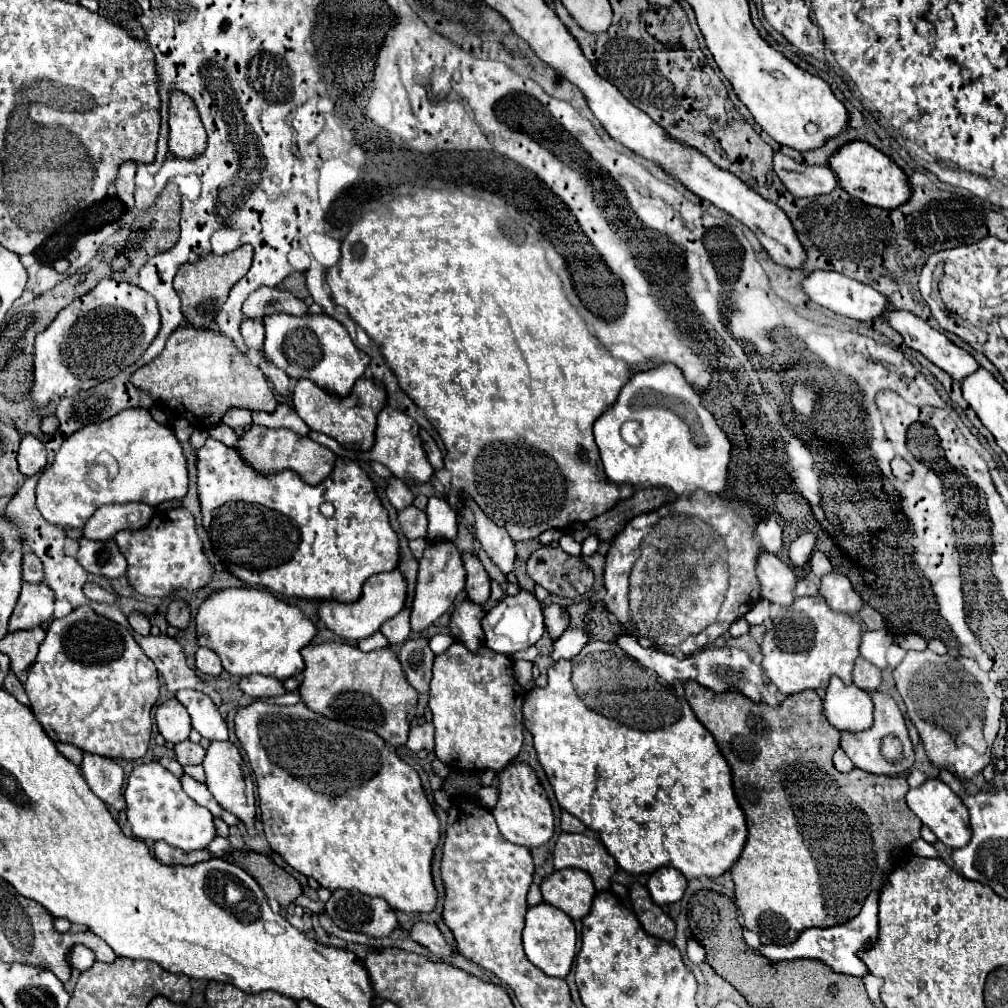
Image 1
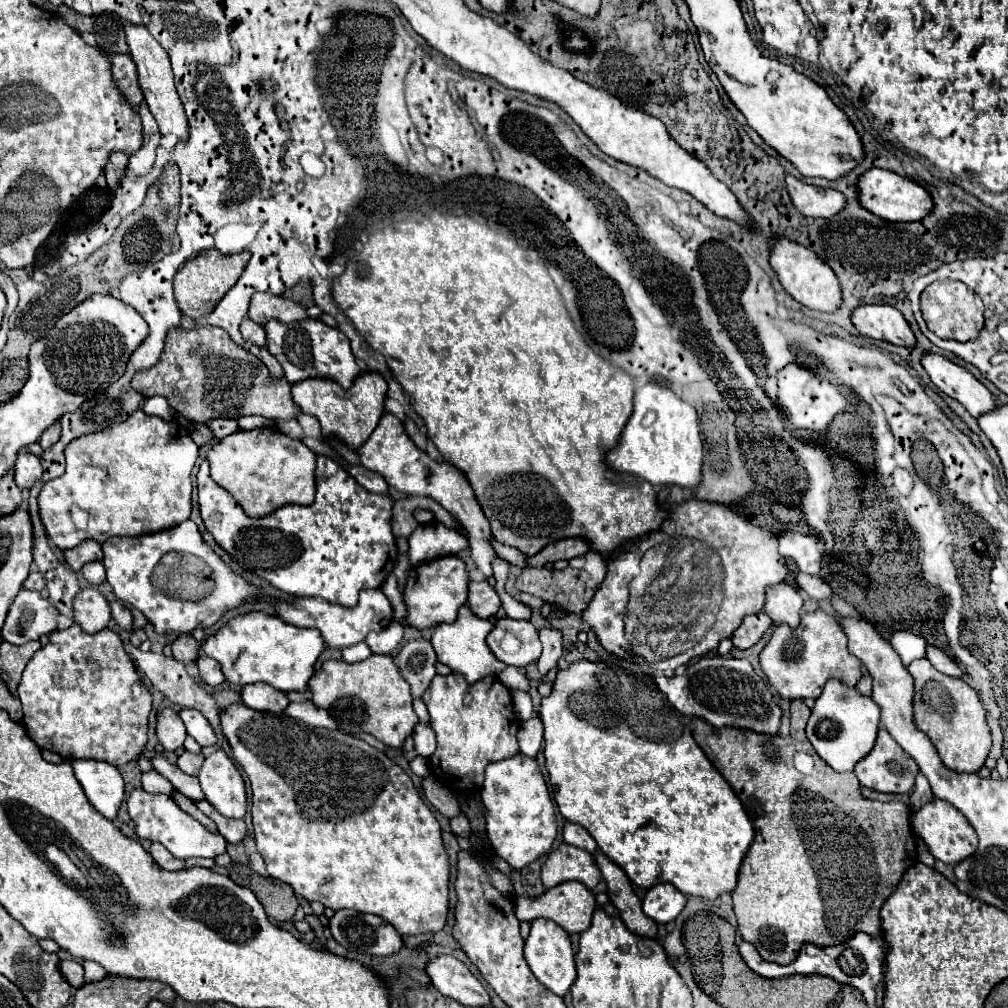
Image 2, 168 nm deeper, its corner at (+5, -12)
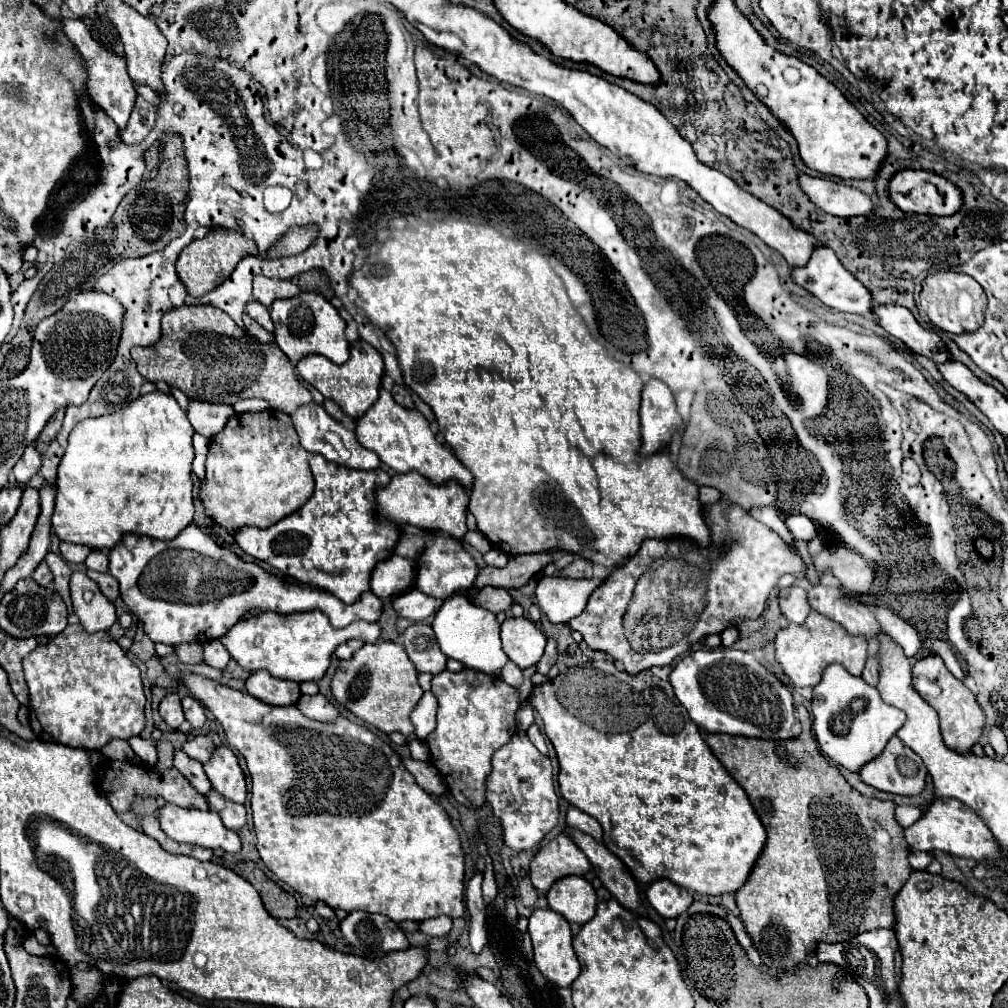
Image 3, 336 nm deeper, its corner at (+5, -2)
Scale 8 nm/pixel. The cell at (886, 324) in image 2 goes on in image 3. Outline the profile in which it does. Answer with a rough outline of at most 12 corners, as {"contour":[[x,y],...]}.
{"contour":[[877,304],[883,330],[937,364],[951,360],[943,340],[907,308]]}

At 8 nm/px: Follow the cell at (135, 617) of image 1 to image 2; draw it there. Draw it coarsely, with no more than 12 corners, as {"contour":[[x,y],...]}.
{"contour":[[111,602],[111,616],[129,630],[133,616],[121,602]]}

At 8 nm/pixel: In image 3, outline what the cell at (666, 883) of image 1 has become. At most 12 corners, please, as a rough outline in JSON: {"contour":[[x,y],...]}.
{"contour":[[655,880],[647,900],[661,916],[677,918],[693,896],[671,880]]}

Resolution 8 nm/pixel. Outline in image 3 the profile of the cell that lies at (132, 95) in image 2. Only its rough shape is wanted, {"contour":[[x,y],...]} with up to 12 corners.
{"contour":[[81,20],[63,30],[87,62],[87,90],[123,130],[137,100],[125,58]]}

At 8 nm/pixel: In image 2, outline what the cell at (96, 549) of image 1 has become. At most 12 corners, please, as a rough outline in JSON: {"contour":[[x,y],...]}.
{"contour":[[101,562],[85,564],[83,578],[99,586],[105,582],[105,566]]}

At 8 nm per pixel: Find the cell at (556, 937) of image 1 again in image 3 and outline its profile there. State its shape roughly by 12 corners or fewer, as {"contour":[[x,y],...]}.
{"contour":[[529,916],[533,962],[559,988],[579,976],[569,922]]}

